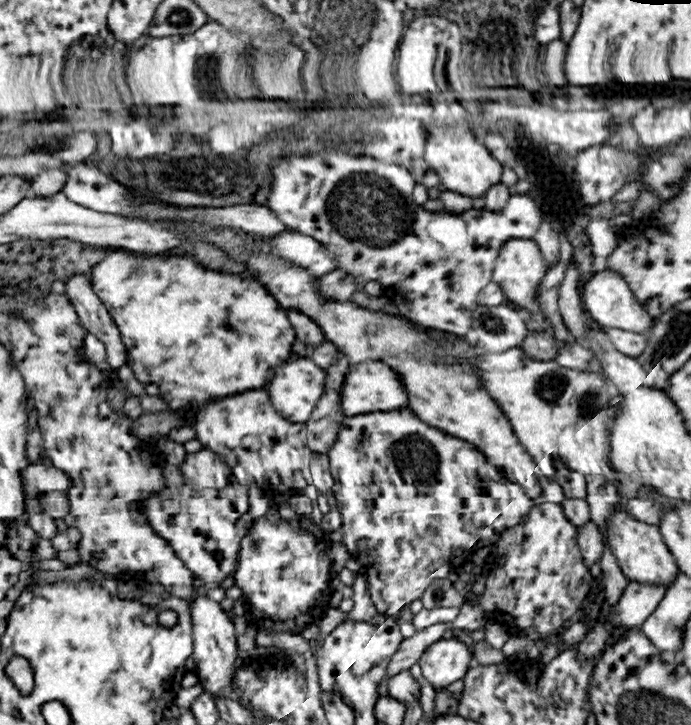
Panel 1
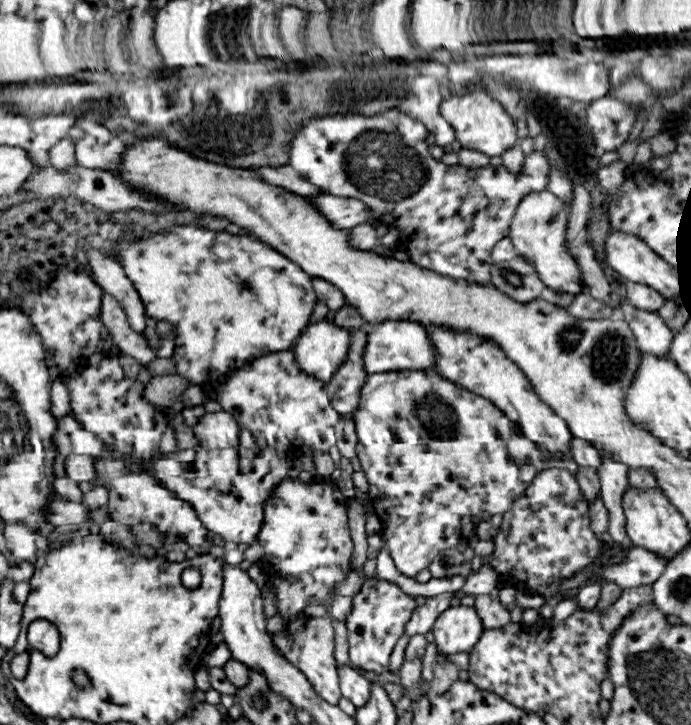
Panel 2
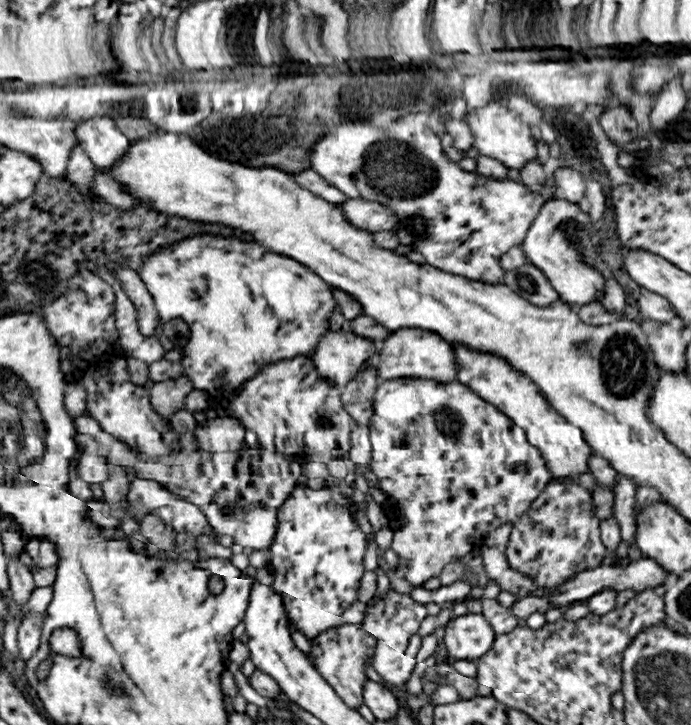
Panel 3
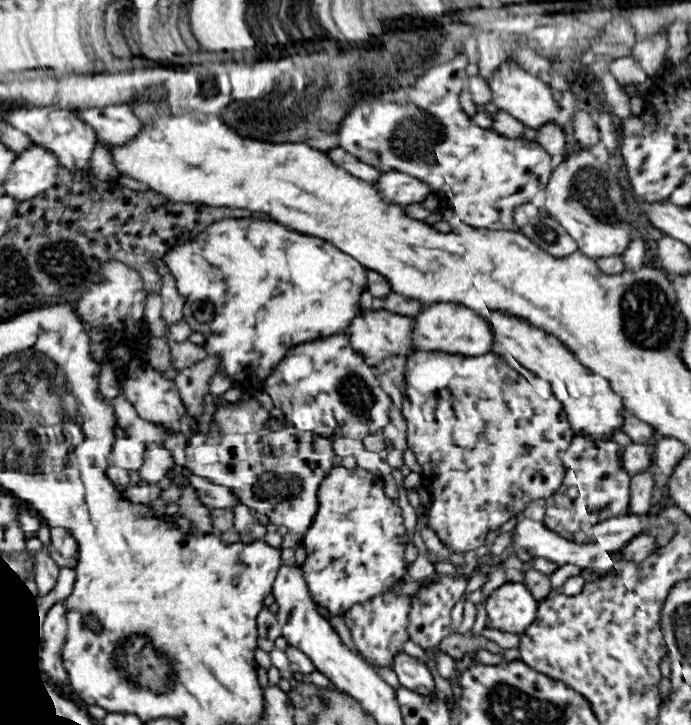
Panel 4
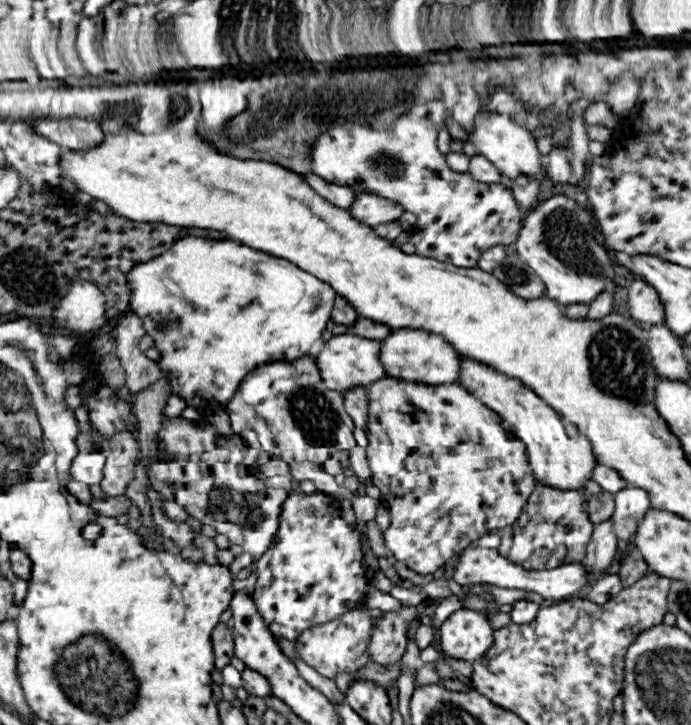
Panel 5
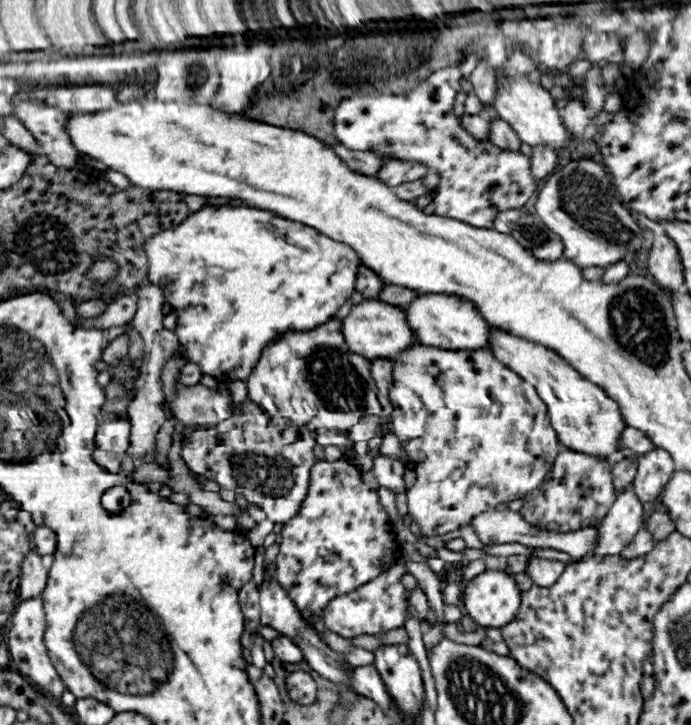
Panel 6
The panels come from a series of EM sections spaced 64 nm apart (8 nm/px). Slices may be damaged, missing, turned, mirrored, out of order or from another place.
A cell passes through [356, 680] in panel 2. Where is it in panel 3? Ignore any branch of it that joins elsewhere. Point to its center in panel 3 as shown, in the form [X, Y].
[383, 706]

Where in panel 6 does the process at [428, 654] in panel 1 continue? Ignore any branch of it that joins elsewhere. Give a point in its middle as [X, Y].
[492, 599]

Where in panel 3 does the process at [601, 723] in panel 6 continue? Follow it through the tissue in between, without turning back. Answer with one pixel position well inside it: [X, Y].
[563, 677]

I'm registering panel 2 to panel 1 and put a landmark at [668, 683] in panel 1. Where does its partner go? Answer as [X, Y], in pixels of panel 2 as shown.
[679, 644]

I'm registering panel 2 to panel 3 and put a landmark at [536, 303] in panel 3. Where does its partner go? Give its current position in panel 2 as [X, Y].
[524, 297]

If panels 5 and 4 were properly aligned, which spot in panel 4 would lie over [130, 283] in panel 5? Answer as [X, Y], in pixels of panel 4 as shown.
[168, 268]

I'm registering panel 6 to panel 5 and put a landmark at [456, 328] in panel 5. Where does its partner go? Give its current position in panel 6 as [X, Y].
[476, 290]

